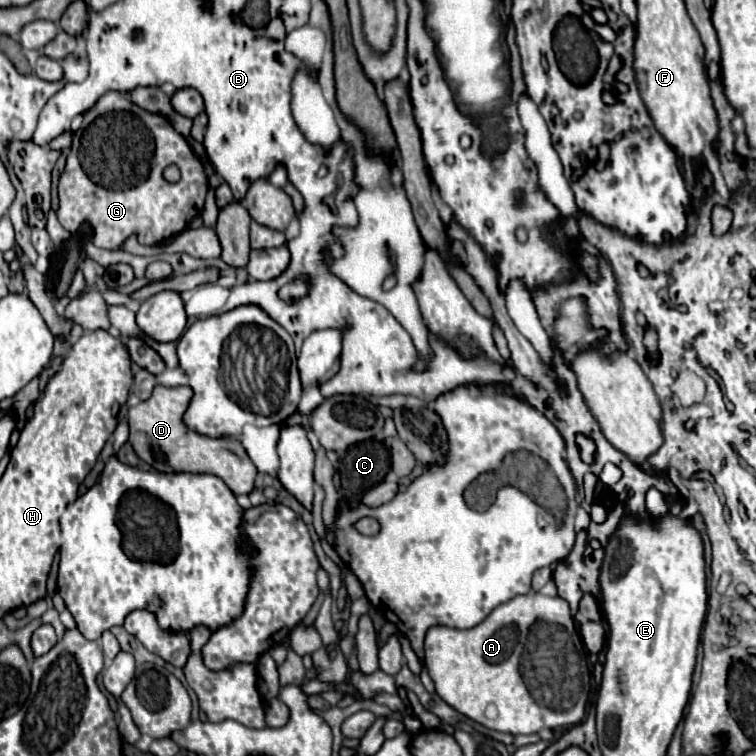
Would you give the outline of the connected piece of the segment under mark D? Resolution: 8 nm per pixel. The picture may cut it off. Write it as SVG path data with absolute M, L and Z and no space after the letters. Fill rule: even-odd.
M155 385L149 401L141 401L137 407L129 407L129 443L145 463L151 463L161 473L189 471L189 473L211 473L221 477L235 495L247 495L255 485L257 469L249 461L239 439L211 439L189 431L183 425L183 411L191 399L189 387L163 387Z

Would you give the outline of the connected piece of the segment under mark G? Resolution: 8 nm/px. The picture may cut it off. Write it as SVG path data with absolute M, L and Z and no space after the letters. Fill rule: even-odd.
M109 91L105 93L93 109L87 111L87 123L75 133L73 149L67 155L65 171L59 179L59 223L67 231L77 231L81 223L91 223L97 241L93 241L101 249L119 251L125 239L137 233L141 245L157 245L175 235L179 235L191 223L191 201L193 201L193 217L203 211L203 201L207 193L207 177L201 161L191 153L183 135L171 127L171 123L161 115L149 115L145 109L137 109L137 105L127 99L123 93ZM167 165L179 165L181 179L179 183L167 183L163 179L163 169Z

